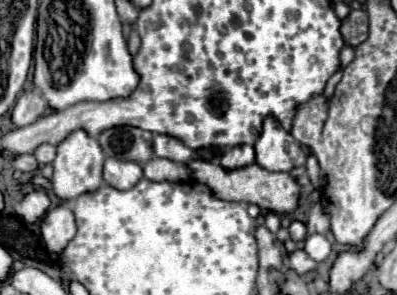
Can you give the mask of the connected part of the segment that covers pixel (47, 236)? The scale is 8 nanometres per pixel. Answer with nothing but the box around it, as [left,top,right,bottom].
[41,204,75,254]

